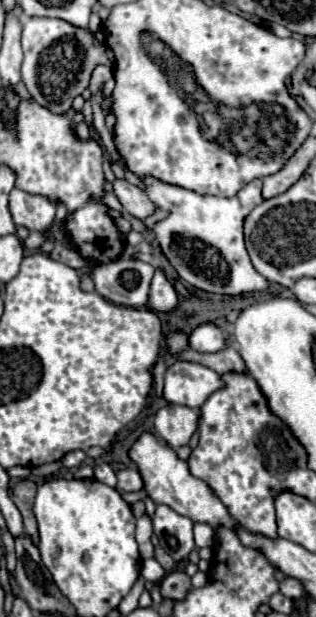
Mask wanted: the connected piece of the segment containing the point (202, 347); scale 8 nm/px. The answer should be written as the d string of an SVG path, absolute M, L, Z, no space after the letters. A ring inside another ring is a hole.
M203 324L191 332L189 346L201 354L213 354L225 348L225 334L213 324Z

